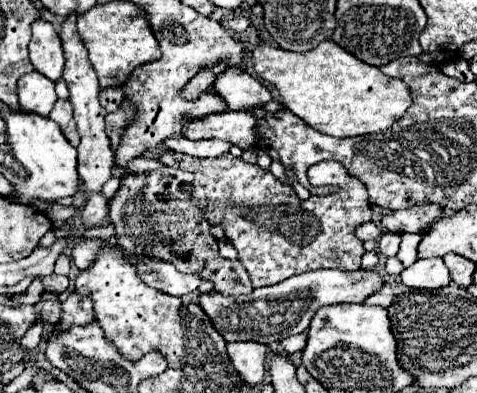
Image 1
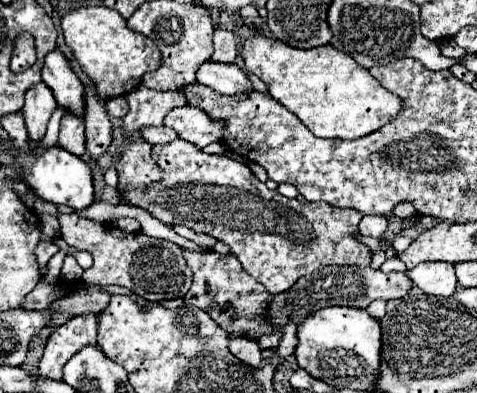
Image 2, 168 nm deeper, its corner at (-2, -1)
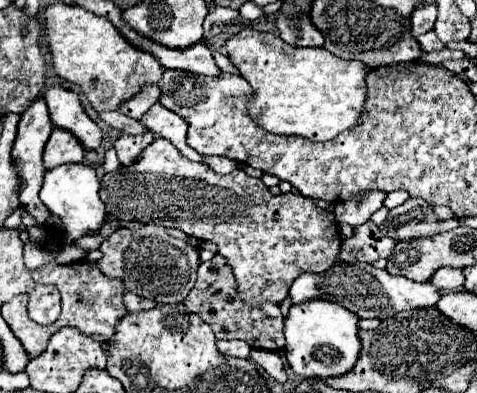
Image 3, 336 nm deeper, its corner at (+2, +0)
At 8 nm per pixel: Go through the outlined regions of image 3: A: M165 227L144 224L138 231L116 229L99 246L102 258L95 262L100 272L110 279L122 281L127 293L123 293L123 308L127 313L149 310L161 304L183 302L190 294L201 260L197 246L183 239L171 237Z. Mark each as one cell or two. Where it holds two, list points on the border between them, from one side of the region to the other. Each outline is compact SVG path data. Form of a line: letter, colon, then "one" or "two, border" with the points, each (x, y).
A: two, border (127, 292), (134, 292), (142, 297), (150, 298), (157, 304)

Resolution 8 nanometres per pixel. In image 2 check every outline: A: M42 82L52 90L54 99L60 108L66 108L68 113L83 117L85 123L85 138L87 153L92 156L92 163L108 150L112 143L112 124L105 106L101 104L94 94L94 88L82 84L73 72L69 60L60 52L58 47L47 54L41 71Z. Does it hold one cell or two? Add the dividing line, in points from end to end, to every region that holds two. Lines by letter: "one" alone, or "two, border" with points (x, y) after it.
A: two, border (85, 85), (85, 112), (83, 116)

